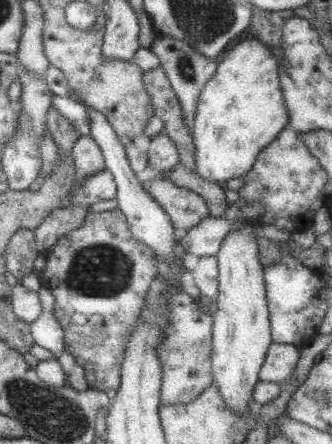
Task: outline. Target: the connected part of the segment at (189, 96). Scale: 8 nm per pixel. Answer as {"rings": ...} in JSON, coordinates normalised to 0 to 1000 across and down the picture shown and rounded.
{"rings":[[[470,81],[461,92],[455,92],[455,104],[449,104],[446,110],[479,133],[482,151],[506,178],[518,207],[536,223],[548,250],[551,277],[572,297],[602,205],[614,198],[623,180],[642,173],[642,164],[654,153],[648,133],[617,128],[611,119],[599,119],[599,115],[575,106],[575,101],[521,83]]]}

